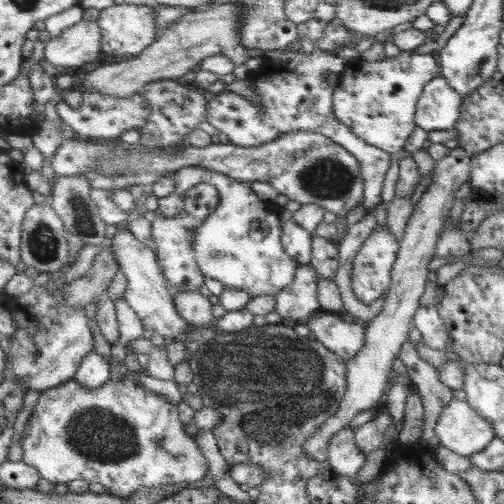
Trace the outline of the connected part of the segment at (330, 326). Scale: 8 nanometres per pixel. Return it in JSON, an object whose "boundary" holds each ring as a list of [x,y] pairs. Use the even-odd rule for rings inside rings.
{"boundary":[[[315,312],[302,322],[313,333],[315,341],[344,363],[356,356],[364,345],[364,328],[356,323],[345,322],[327,312]]]}

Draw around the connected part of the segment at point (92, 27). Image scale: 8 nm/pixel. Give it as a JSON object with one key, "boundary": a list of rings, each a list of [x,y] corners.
{"boundary":[[[81,21],[79,25],[67,28],[57,38],[52,37],[44,48],[42,63],[54,69],[58,66],[79,67],[81,64],[104,58],[99,22]]]}

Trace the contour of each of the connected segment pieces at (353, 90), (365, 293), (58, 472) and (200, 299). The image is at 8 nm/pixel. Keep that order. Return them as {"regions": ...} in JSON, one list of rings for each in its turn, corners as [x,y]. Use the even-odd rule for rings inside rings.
{"regions":[[[[401,51],[398,56],[379,62],[349,59],[338,74],[337,85],[332,89],[331,111],[339,123],[347,127],[359,140],[389,154],[403,149],[403,142],[413,128],[416,102],[422,88],[438,76],[437,57]]],[[[385,225],[373,227],[363,239],[350,266],[352,293],[359,302],[369,304],[385,294],[397,249],[398,242]]],[[[115,377],[94,389],[84,387],[73,378],[40,392],[28,417],[26,436],[22,440],[22,462],[34,467],[42,479],[52,484],[85,480],[99,483],[112,496],[129,499],[142,488],[194,484],[205,477],[207,460],[201,455],[195,439],[185,432],[185,425],[179,420],[179,406],[131,377]]],[[[173,288],[170,293],[174,298],[178,313],[182,315],[187,322],[193,325],[215,324],[215,318],[211,315],[211,303],[208,297],[201,295],[199,291],[185,291],[176,293]]]]}

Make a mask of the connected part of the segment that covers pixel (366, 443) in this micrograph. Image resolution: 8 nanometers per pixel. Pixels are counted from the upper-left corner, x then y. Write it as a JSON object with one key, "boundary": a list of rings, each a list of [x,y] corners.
{"boundary":[[[382,410],[377,411],[369,422],[352,430],[355,446],[363,455],[377,450],[382,443],[386,443],[383,434],[389,424],[391,417],[382,414]]]}

